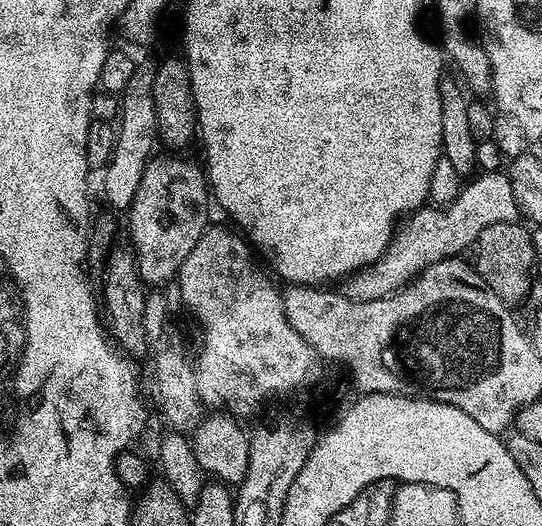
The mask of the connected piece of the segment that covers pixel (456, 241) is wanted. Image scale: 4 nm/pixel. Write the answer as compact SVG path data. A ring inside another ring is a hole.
M506 171L479 172L467 183L460 187L457 198L452 204L446 207L424 206L410 213L402 221L403 229L401 224L398 231L392 235L391 242L381 254L381 258L374 260L366 268L350 273L342 281L343 295L351 300L376 300L390 296L429 266L448 258L458 257L466 248L468 251L485 226L520 219L519 201L516 199L511 179Z

